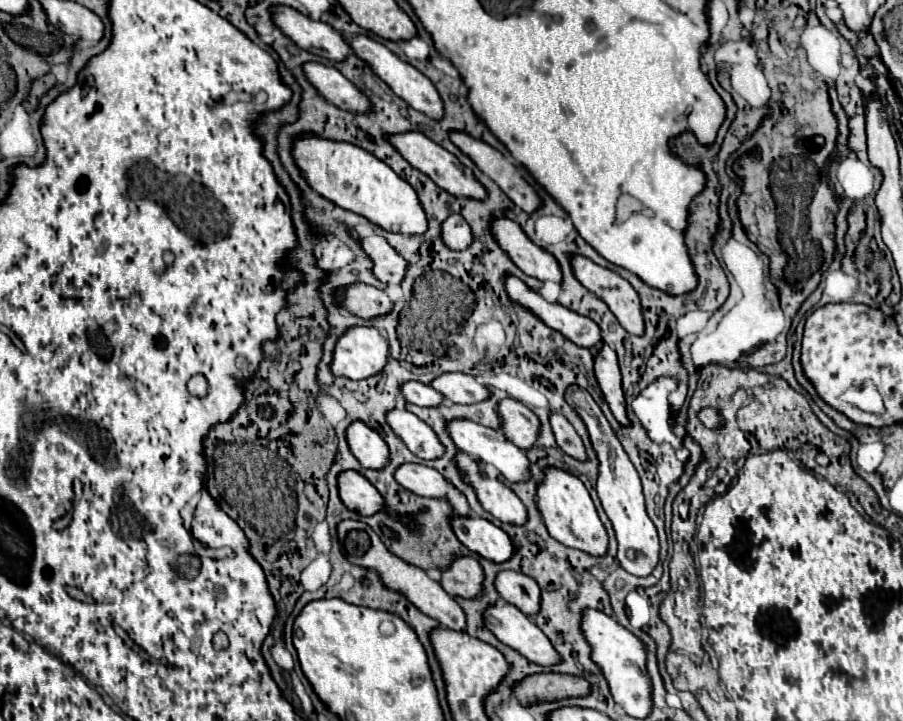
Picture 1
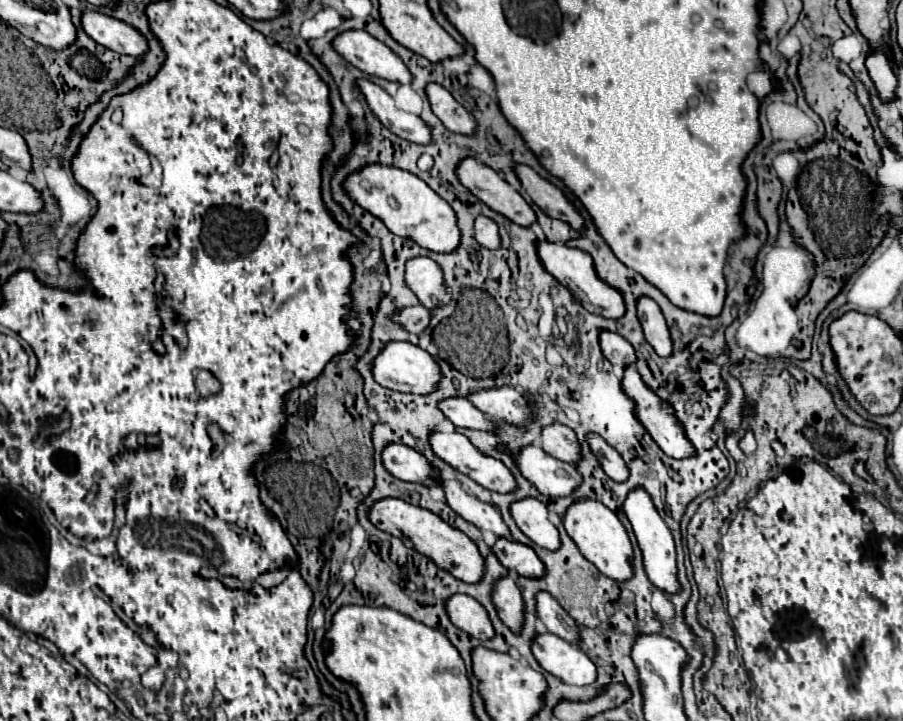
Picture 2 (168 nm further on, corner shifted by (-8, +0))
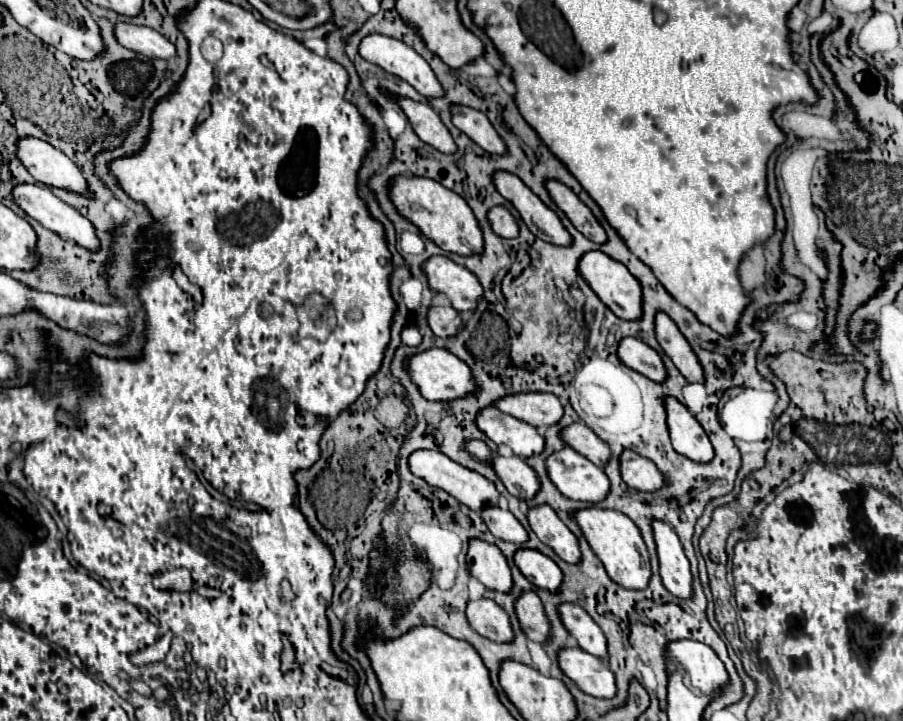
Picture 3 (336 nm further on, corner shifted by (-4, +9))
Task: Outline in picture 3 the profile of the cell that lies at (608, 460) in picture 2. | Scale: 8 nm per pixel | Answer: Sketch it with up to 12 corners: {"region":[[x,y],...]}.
{"region":[[634,451],[620,457],[620,473],[636,491],[656,491],[666,483],[654,461]]}

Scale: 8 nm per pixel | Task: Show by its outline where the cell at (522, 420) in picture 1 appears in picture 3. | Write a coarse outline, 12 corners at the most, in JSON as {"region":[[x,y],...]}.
{"region":[[582,421],[566,427],[562,437],[580,455],[602,469],[610,447]]}

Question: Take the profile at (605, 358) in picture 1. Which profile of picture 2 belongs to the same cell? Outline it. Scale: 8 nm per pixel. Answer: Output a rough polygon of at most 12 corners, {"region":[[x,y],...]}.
{"region":[[634,366],[622,390],[638,422],[672,458],[694,454],[672,408],[642,382]]}

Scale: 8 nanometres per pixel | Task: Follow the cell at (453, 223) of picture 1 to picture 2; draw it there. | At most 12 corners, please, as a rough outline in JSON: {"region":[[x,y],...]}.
{"region":[[486,216],[474,220],[474,238],[482,248],[500,246],[498,226]]}

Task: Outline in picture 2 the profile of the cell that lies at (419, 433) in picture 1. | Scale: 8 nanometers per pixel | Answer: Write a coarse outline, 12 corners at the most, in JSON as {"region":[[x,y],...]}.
{"region":[[430,432],[438,458],[480,486],[516,488],[500,460],[480,454],[460,432]]}

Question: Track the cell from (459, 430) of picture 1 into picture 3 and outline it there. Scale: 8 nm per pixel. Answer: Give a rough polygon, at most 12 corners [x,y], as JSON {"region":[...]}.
{"region":[[568,445],[552,453],[550,479],[568,499],[600,503],[606,473]]}

